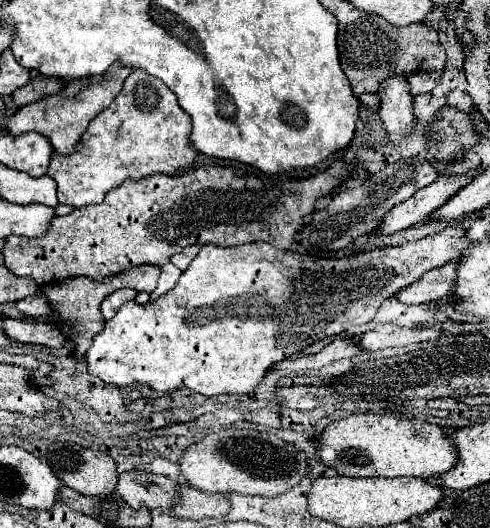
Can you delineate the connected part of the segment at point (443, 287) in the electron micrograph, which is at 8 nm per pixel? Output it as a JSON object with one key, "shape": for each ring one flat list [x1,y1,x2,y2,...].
{"shape":[[447,263,443,267,431,269,415,283,399,289,395,297,401,303,409,303,409,305,419,305,427,301,445,301,451,295,455,283,455,267,457,267,455,263]]}

